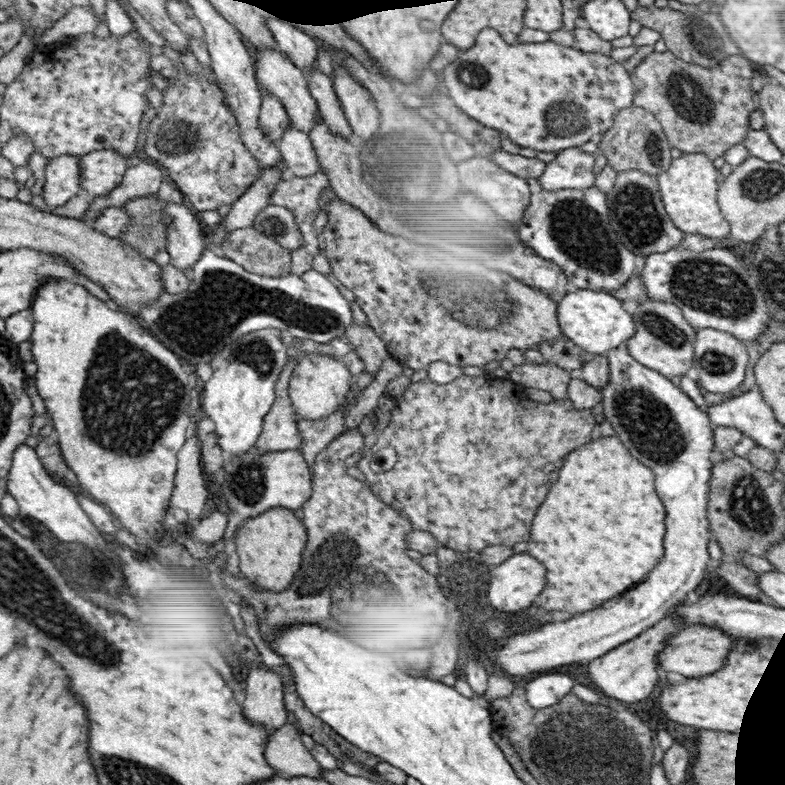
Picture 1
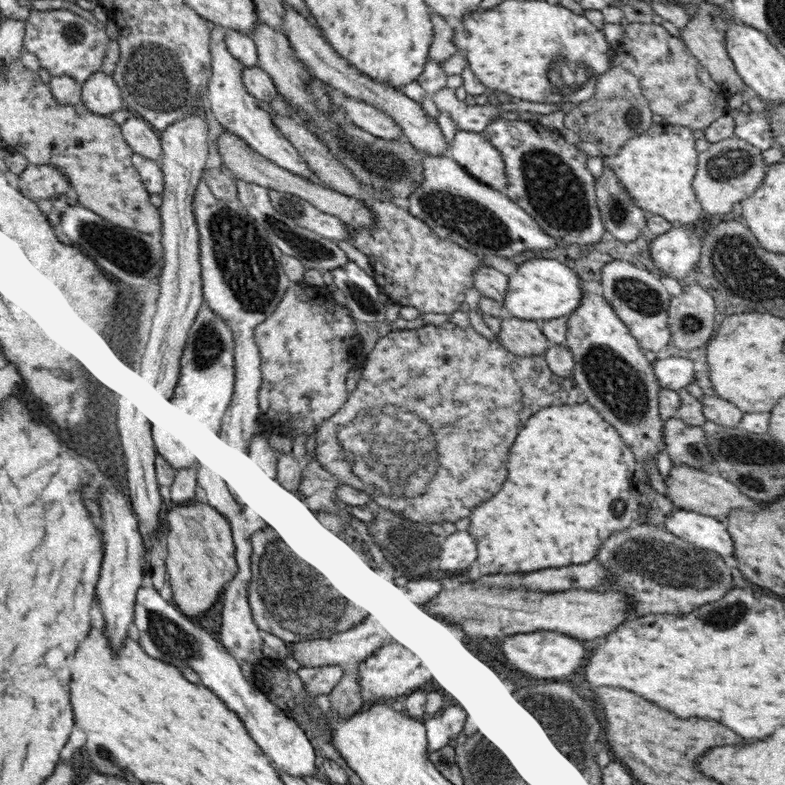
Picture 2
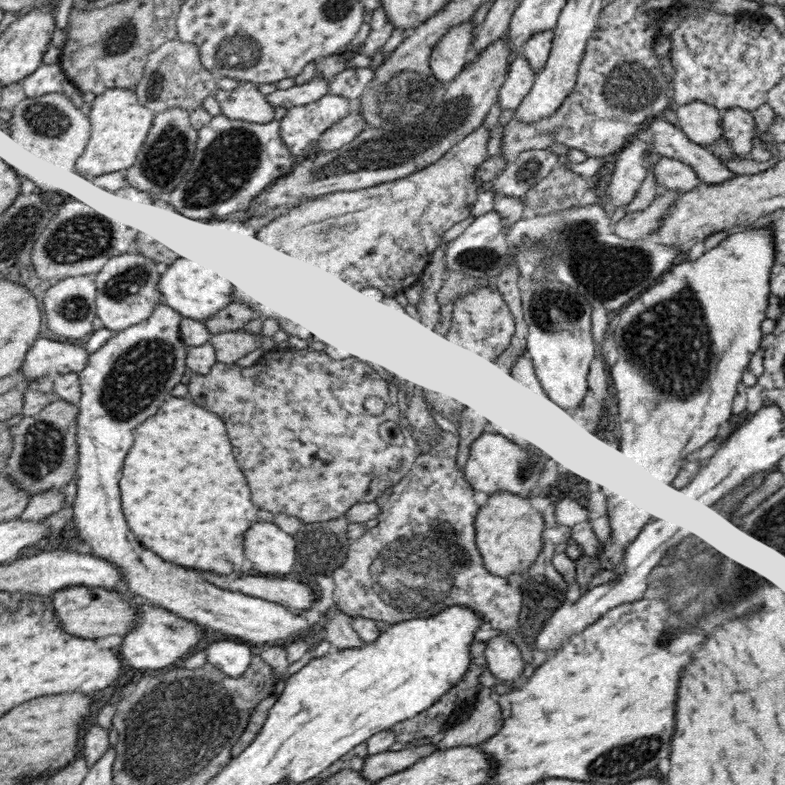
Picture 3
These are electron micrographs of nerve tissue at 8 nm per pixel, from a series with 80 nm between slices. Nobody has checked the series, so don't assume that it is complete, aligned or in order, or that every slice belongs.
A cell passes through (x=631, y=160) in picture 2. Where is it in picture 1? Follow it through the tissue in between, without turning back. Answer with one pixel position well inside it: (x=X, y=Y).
(x=688, y=188)

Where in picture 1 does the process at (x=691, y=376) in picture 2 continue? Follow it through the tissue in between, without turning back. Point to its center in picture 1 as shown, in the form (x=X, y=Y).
(x=748, y=413)

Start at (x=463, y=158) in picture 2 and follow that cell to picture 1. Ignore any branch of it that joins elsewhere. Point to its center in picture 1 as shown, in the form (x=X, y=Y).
(x=508, y=196)

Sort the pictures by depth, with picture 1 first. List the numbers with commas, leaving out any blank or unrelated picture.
1, 3, 2

